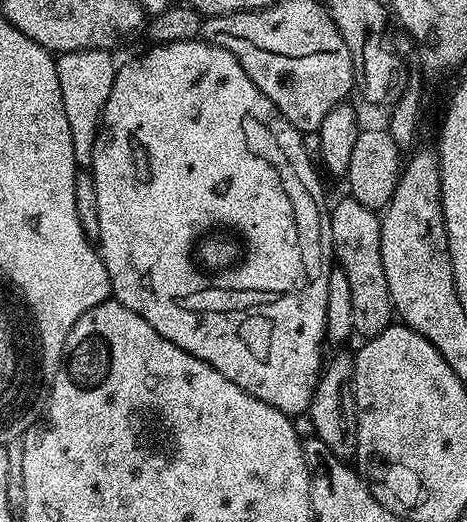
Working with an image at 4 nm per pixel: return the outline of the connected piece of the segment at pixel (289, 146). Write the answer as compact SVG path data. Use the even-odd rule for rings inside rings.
M202 38L151 45L151 48L144 55L129 60L124 67L122 64L116 70L115 80L109 89L109 101L103 103L103 120L99 123L95 133L95 148L89 158L89 170L97 185L97 217L101 221L97 250L102 255L103 264L109 273L114 302L125 305L125 309L133 309L133 313L145 317L145 321L149 321L149 325L153 325L153 329L157 329L157 333L161 333L161 337L173 341L173 345L185 349L185 353L193 353L193 357L205 361L210 367L217 369L217 373L229 377L229 381L233 381L233 385L241 385L241 389L245 389L245 393L265 401L265 405L273 405L273 409L277 409L282 415L288 417L296 417L295 415L301 414L302 411L304 414L310 408L311 398L316 385L319 384L319 376L325 366L323 345L325 346L326 283L329 259L327 263L326 257L323 256L323 247L325 251L325 215L324 212L323 215L319 212L319 203L311 196L321 194L323 187L319 184L319 179L315 176L315 167L310 162L314 163L302 147L300 131L275 108L273 101L269 101L269 97L265 97L265 93L261 93L261 89L257 89L257 85L253 85L249 73L245 73L245 69L241 69L241 61L237 61L237 57L233 57L233 53L229 53L217 45L204 43Z

